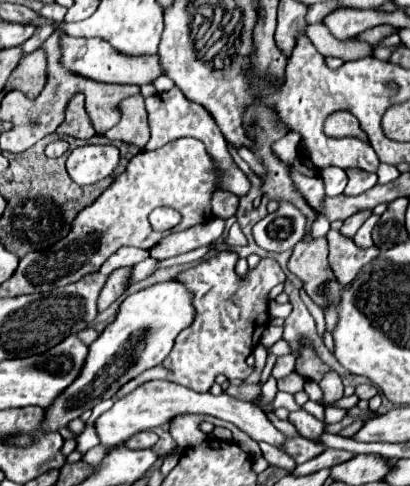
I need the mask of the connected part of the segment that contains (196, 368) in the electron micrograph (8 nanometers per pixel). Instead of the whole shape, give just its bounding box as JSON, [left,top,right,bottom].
[117,251,285,399]

